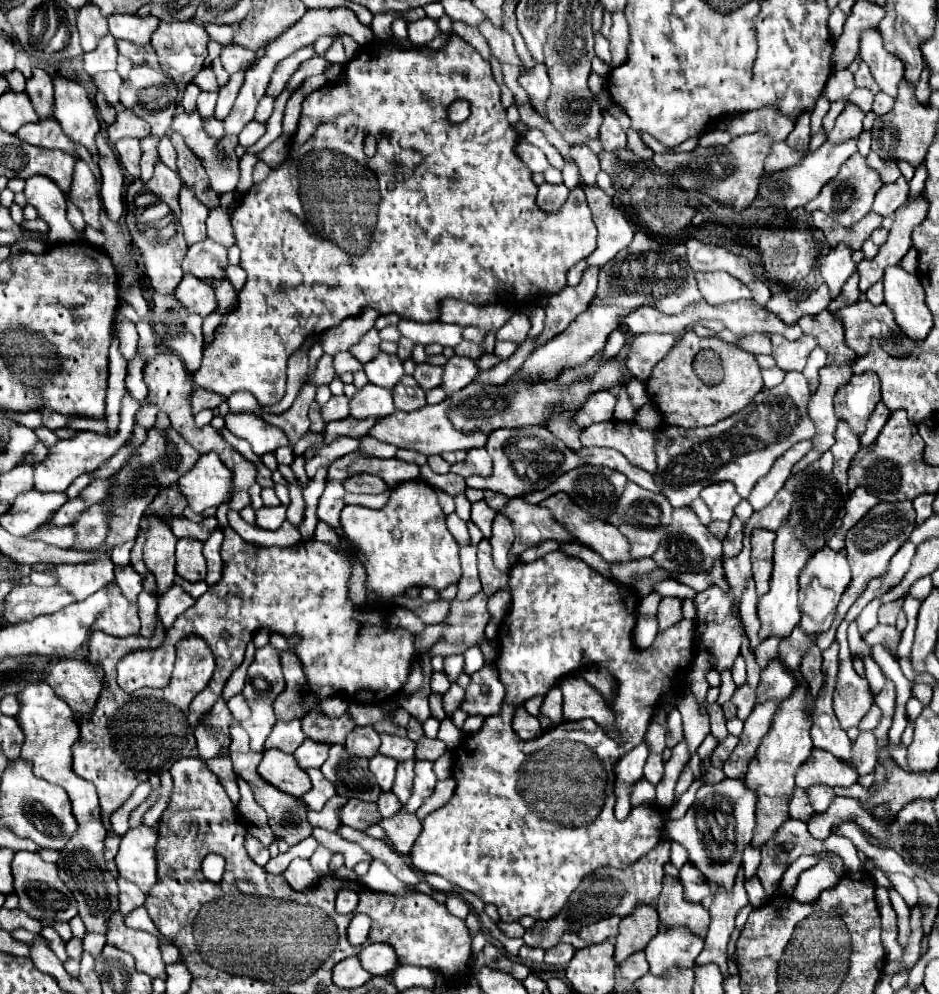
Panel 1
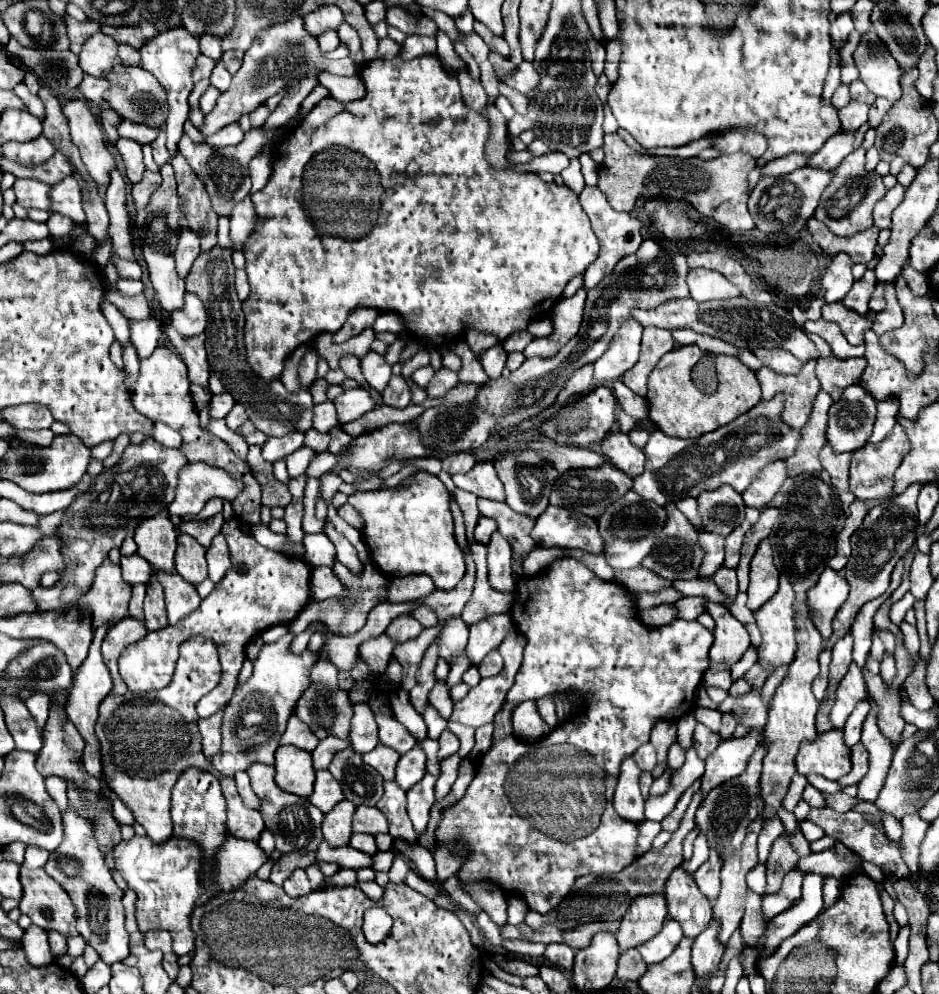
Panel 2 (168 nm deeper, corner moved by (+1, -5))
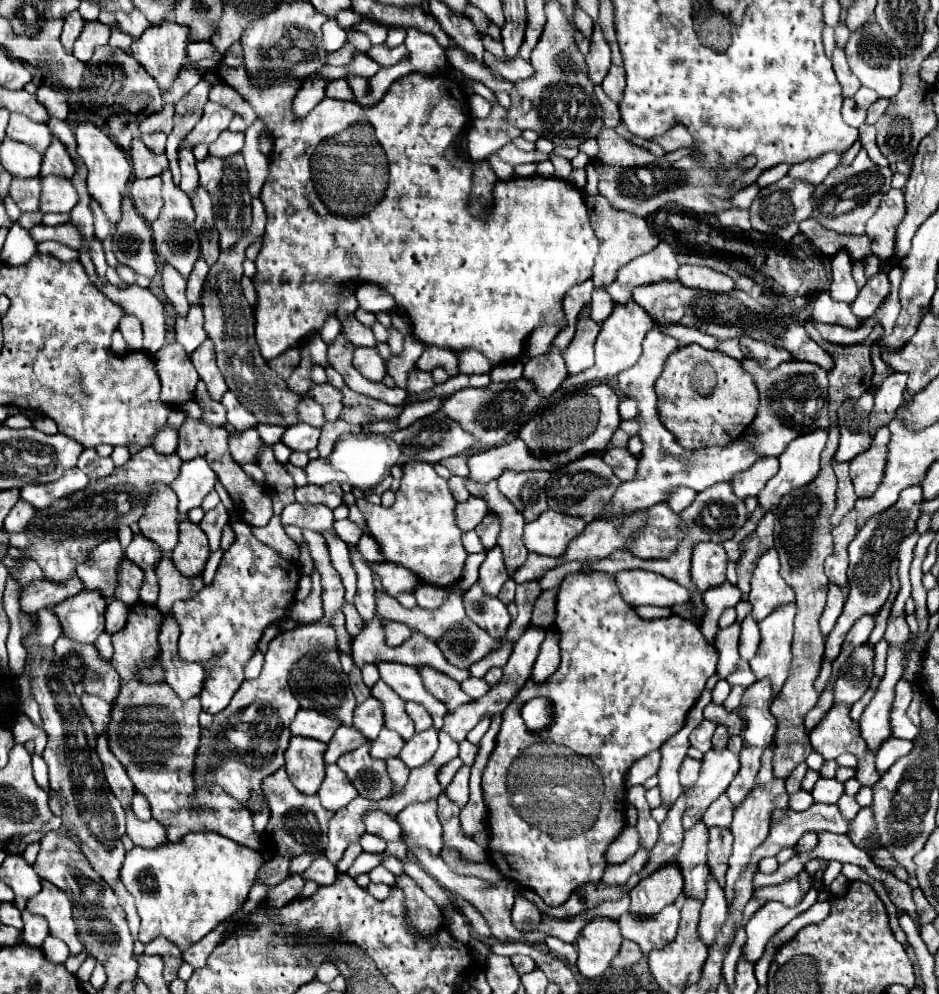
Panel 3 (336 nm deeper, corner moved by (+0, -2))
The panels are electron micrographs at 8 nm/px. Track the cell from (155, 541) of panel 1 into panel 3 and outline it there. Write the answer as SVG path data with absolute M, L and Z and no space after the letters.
M157 484L157 488L153 488L145 514L139 520L139 528L141 534L155 542L161 552L173 552L179 532L179 512L177 496L169 486Z

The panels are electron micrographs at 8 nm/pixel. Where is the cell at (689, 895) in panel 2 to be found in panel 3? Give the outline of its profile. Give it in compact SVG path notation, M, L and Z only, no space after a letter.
M697 822L691 830L685 832L683 846L677 854L677 866L685 880L683 894L687 898L705 900L709 866L707 866L707 828L703 826L703 822Z

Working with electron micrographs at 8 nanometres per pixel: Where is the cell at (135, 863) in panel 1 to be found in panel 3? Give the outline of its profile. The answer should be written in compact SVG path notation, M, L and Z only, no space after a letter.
M189 832L179 842L161 844L161 848L133 846L133 850L125 854L119 876L137 902L141 918L139 940L147 944L161 934L171 940L179 950L187 950L191 944L199 942L207 932L211 932L219 922L229 920L231 914L235 914L243 906L253 886L253 880L257 878L257 872L263 864L265 858L261 852L237 844L217 832Z

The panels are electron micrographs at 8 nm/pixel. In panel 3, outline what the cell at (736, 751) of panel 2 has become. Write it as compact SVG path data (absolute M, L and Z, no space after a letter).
M713 748L703 756L699 780L687 792L687 810L683 814L685 830L693 828L701 820L709 804L725 792L725 788L737 774L739 766L741 766L739 756L733 754L729 748L723 748L723 750Z

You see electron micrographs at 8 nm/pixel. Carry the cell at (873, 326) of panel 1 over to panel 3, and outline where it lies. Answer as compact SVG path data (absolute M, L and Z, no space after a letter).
M821 292L815 300L813 308L813 320L823 322L823 324L839 324L845 328L859 328L861 320L853 316L849 304L835 302L827 292Z

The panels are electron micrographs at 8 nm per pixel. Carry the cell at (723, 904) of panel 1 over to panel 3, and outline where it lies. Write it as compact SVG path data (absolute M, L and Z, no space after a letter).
M773 746L767 748L763 752L763 758L761 758L761 770L759 770L759 776L757 776L757 784L753 788L753 792L747 796L747 800L733 812L733 822L731 822L731 832L735 836L735 842L733 842L733 852L731 852L731 858L729 858L729 870L727 870L727 884L725 884L725 898L727 898L727 904L731 906L733 900L735 900L735 882L739 880L743 868L749 864L749 856L753 854L753 850L765 842L767 834L769 834L769 816L773 810L777 808L787 808L787 792L785 792L785 782L783 780L775 780L773 774L771 774L771 760L773 760Z

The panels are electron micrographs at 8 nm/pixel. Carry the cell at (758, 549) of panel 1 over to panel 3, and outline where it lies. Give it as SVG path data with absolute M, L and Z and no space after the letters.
M771 548L759 558L751 578L749 602L753 606L753 618L759 622L769 612L773 612L777 604L793 600L795 600L793 588L779 576L779 558L777 552Z

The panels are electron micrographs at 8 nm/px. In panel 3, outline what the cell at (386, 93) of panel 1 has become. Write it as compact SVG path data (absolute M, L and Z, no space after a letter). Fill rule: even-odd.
M225 64L219 66L219 74L221 78L233 86L257 112L257 116L267 122L265 128L271 132L273 136L273 154L269 154L269 162L271 162L271 174L263 186L261 192L261 202L267 208L267 230L263 234L263 246L259 250L259 256L255 260L257 272L253 276L253 284L257 290L257 304L255 304L255 336L257 336L257 344L259 344L259 352L261 356L269 362L277 356L281 356L285 350L289 348L299 348L303 346L303 340L309 334L317 334L321 332L325 320L329 316L337 314L339 308L339 298L343 288L351 288L353 282L357 284L367 284L373 282L379 288L385 288L385 292L389 292L395 302L397 308L403 308L407 312L407 318L411 322L413 334L417 336L417 340L421 340L423 344L433 344L439 348L449 348L449 350L465 350L465 348L475 348L481 354L485 354L493 366L505 362L505 360L517 360L521 358L521 350L525 350L525 342L529 338L529 334L533 332L533 328L537 328L539 324L561 324L565 322L563 316L563 308L561 308L561 300L565 296L565 292L591 278L591 268L593 268L593 260L599 252L599 240L589 224L589 214L583 202L583 196L573 188L573 184L559 180L559 178L545 178L538 174L529 177L511 178L511 180L498 180L493 186L493 202L489 206L489 210L483 210L481 216L473 216L469 212L469 202L471 202L471 190L473 190L473 172L475 172L475 160L463 156L463 152L457 148L459 138L463 136L465 124L468 122L468 113L466 106L466 98L463 90L455 80L447 78L447 76L421 76L419 72L413 72L409 76L403 76L401 80L395 80L385 98L381 98L381 102L377 102L375 106L361 106L357 102L343 102L343 100L333 100L333 98L323 98L317 108L313 108L305 118L297 118L291 112L291 102L297 94L297 90L301 88L299 80L285 80L283 84L275 84L271 90L257 90L249 84L247 78L247 70L245 66L239 68L227 68ZM231 76L231 78L229 78ZM345 138L359 138L359 144L369 146L369 150L357 150L357 154L349 154L349 150L345 150ZM293 152L305 152L305 154L293 154ZM383 164L387 164L387 176L383 174L383 170L379 170L379 166L383 168ZM371 166L371 168L369 168ZM349 172L361 172L361 178L349 178ZM325 276L325 278L319 278Z

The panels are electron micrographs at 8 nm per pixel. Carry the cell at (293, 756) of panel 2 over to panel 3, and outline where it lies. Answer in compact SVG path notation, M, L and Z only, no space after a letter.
M293 736L289 748L285 750L285 770L289 772L289 780L303 794L315 794L325 778L325 762L323 752L327 744Z

